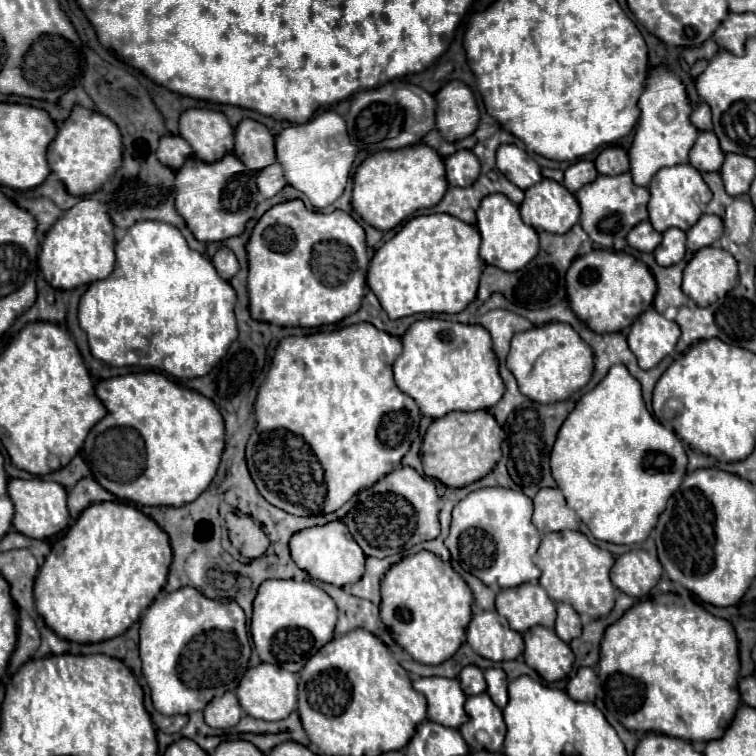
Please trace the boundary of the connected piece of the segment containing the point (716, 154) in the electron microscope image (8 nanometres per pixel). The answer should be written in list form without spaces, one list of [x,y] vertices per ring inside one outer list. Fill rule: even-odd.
[[[700,132],[692,150],[690,164],[700,172],[718,172],[724,162],[724,152],[714,132]]]

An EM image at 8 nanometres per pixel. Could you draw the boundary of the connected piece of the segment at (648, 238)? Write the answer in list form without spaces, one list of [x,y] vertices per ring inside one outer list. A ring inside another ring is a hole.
[[[640,222],[630,234],[628,234],[628,244],[640,252],[654,252],[654,248],[658,246],[658,242],[662,240],[662,234],[656,232],[650,222]]]

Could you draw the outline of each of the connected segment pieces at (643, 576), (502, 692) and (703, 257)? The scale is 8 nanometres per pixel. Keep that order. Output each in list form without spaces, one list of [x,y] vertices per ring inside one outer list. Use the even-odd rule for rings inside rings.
[[[630,550],[618,556],[610,570],[612,584],[634,598],[646,596],[658,584],[660,576],[662,566],[658,558],[646,550]]]
[[[488,668],[484,670],[484,678],[486,678],[486,692],[492,698],[492,702],[498,708],[504,708],[508,702],[508,678],[504,674],[502,668]]]
[[[706,246],[694,254],[684,268],[682,290],[698,306],[708,306],[724,298],[738,280],[738,264],[730,252]]]

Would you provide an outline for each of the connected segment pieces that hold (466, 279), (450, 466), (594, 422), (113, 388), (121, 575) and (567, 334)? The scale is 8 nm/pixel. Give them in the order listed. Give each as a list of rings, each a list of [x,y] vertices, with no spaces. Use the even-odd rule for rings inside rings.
[[[450,214],[416,216],[376,250],[368,268],[368,286],[392,320],[410,314],[456,314],[476,298],[484,266],[478,250],[476,226]]]
[[[488,410],[446,414],[446,418],[438,418],[428,426],[426,436],[422,440],[424,474],[430,478],[438,478],[450,488],[462,488],[484,478],[496,466],[502,456],[500,444],[502,428]]]
[[[624,364],[612,366],[606,378],[590,392],[586,392],[574,406],[574,410],[566,416],[562,430],[558,430],[558,438],[554,442],[554,450],[550,454],[552,476],[562,490],[566,504],[576,510],[582,522],[590,528],[594,538],[614,544],[636,544],[642,542],[650,530],[658,522],[658,514],[666,508],[668,498],[680,486],[686,474],[686,452],[682,440],[676,433],[652,418],[646,410],[638,380],[626,370]],[[650,452],[658,452],[670,458],[668,470],[656,470],[646,466],[646,456]]]
[[[134,372],[134,374],[102,380],[102,382],[96,384],[96,396],[100,398],[100,402],[104,404],[108,414],[90,430],[90,434],[88,434],[86,442],[84,442],[84,448],[82,448],[82,452],[86,452],[86,454],[82,454],[82,458],[90,464],[90,470],[92,470],[94,478],[106,490],[110,490],[114,496],[118,496],[122,500],[130,500],[130,502],[144,504],[144,506],[182,506],[182,504],[188,504],[188,502],[196,500],[208,488],[208,484],[212,482],[212,478],[214,478],[214,474],[218,470],[220,454],[224,450],[224,440],[222,440],[222,436],[224,436],[224,420],[222,420],[222,414],[216,410],[216,406],[214,406],[214,402],[210,398],[198,394],[196,390],[182,388],[180,384],[168,380],[164,374],[158,374],[158,372]]]
[[[98,502],[98,506],[88,506],[82,512],[82,518],[78,518],[70,530],[52,546],[52,554],[48,554],[40,566],[34,584],[36,610],[64,640],[96,644],[122,636],[134,622],[138,622],[142,610],[166,584],[170,562],[170,538],[150,516],[142,514],[130,504]]]
[[[548,322],[544,326],[534,326],[526,332],[514,334],[506,362],[518,382],[520,392],[538,404],[566,400],[590,382],[594,370],[590,346],[570,324],[564,322]]]

